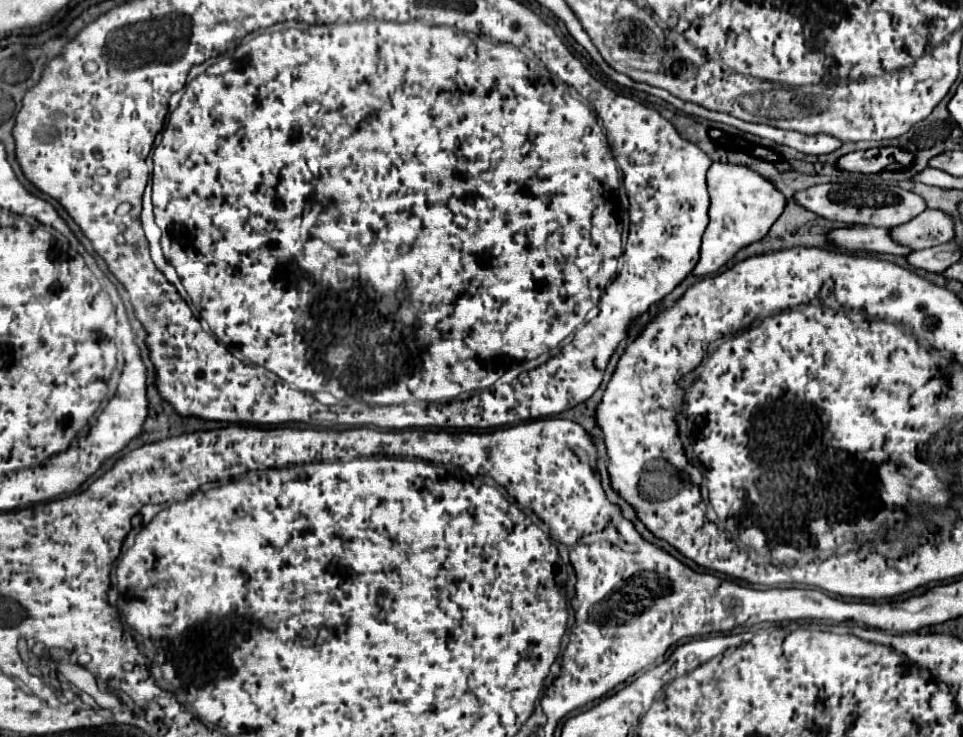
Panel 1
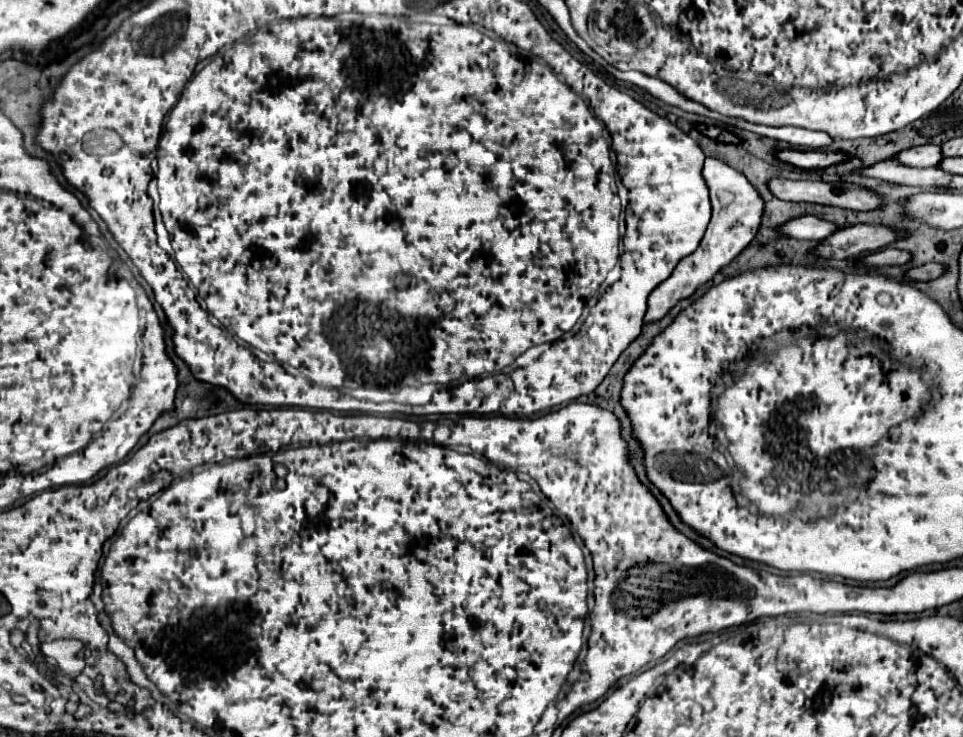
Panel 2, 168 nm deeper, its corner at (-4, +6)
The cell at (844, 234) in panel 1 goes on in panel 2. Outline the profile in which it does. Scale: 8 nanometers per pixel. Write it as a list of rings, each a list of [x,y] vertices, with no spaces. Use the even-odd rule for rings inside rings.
[[[801,216],[797,220],[789,220],[789,224],[781,226],[781,232],[785,232],[785,236],[793,236],[797,240],[825,240],[831,234],[839,232],[841,226],[833,224],[829,220],[817,218],[817,216]]]

